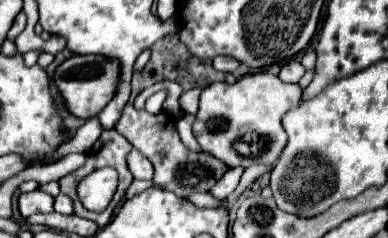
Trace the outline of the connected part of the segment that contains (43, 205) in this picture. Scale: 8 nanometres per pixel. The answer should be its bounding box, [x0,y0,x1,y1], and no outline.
[18,189,54,219]

